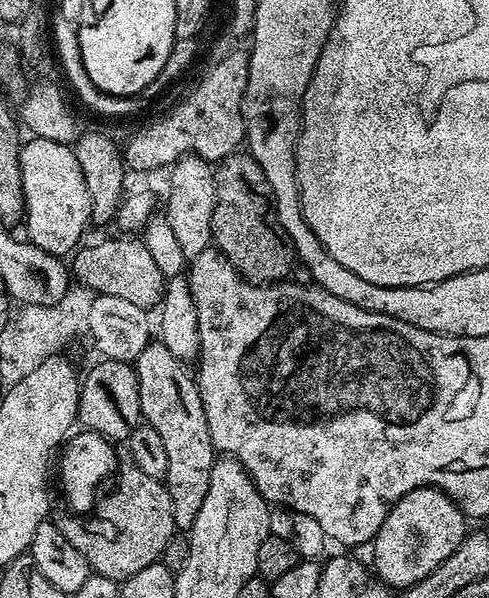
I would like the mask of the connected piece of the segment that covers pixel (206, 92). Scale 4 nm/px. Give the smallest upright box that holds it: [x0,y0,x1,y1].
[125,48,249,170]

